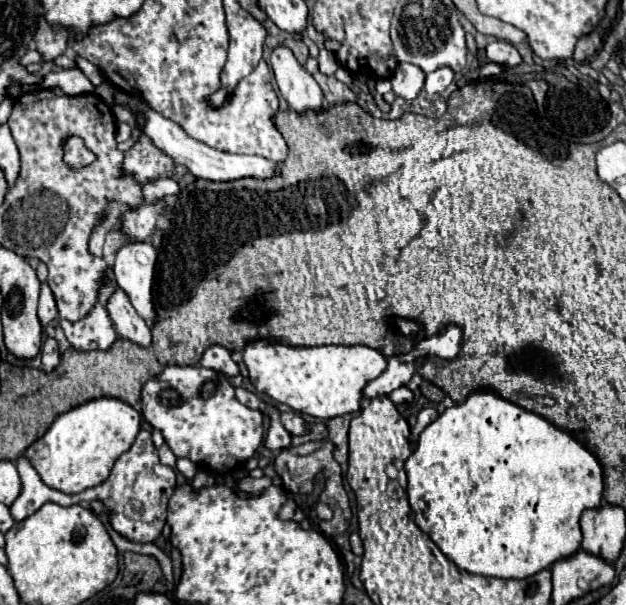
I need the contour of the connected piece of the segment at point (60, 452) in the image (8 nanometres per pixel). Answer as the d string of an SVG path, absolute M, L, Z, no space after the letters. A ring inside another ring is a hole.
M98 398L60 414L48 432L38 438L24 456L36 468L46 486L64 494L80 494L108 478L114 462L132 446L138 432L140 414L130 404L116 398Z

